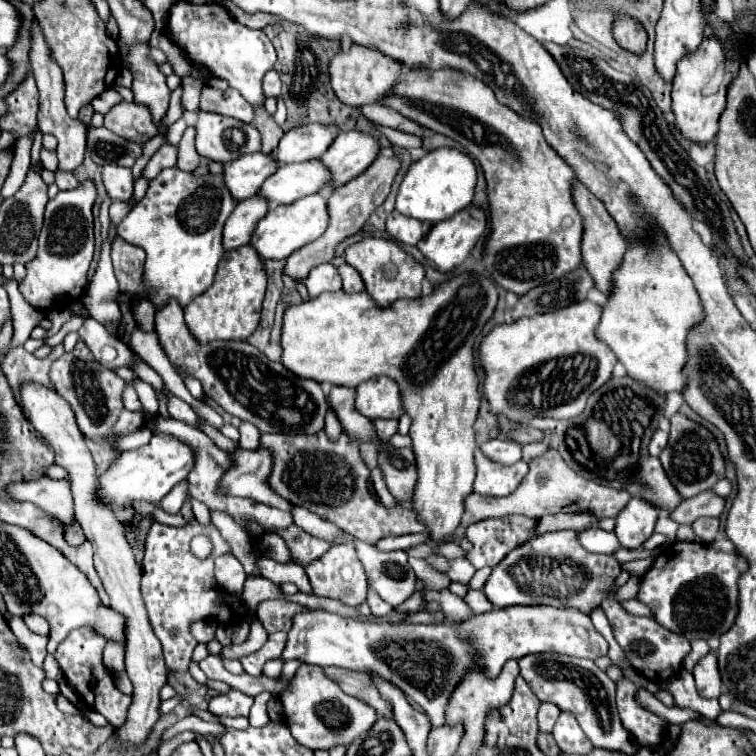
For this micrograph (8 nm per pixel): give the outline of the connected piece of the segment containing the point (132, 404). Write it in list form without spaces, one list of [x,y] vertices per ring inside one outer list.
[[[126,385],[126,389],[124,389],[122,397],[124,407],[128,407],[128,411],[140,411],[140,413],[144,414],[146,421],[148,421],[150,414],[145,412],[143,406],[136,401],[136,391],[134,391],[134,387],[132,387],[132,385]]]

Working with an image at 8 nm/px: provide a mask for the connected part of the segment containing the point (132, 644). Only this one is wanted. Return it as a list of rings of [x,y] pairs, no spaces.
[[[24,383],[22,385],[22,403],[24,403],[24,413],[26,413],[28,421],[52,445],[52,449],[56,453],[56,465],[64,467],[68,473],[66,481],[70,483],[70,489],[72,489],[74,515],[76,515],[76,521],[82,525],[86,539],[92,543],[94,565],[96,565],[102,585],[110,597],[110,607],[116,613],[124,615],[124,619],[126,619],[126,623],[124,623],[126,671],[128,671],[128,677],[134,685],[134,695],[132,695],[132,705],[128,707],[128,717],[126,717],[124,725],[116,729],[116,737],[120,743],[128,743],[128,745],[138,747],[150,737],[150,731],[154,729],[154,725],[160,717],[160,689],[168,677],[168,671],[164,667],[162,647],[150,627],[144,599],[140,593],[142,569],[132,559],[132,549],[128,547],[128,541],[124,537],[122,523],[116,519],[116,515],[108,507],[108,503],[104,503],[102,497],[98,495],[98,475],[94,469],[94,461],[92,461],[92,455],[84,443],[82,433],[76,425],[74,411],[70,409],[68,401],[62,399],[56,391],[50,391],[42,385]]]

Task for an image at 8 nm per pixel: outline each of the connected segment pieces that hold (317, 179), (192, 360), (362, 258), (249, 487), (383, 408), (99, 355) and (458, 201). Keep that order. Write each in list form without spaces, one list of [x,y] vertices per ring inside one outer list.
[[[310,159],[304,163],[280,165],[278,171],[264,181],[260,195],[272,201],[272,205],[292,203],[300,197],[320,193],[322,189],[330,187],[332,175],[322,165],[320,159]]]
[[[170,299],[164,309],[156,311],[154,327],[172,365],[186,375],[196,377],[202,383],[206,395],[230,415],[250,421],[262,433],[314,435],[324,429],[328,401],[320,389],[320,383],[300,379],[282,363],[266,359],[246,341],[210,341],[206,345],[198,343],[186,327],[182,307],[176,299]]]
[[[364,237],[362,241],[352,243],[350,247],[346,247],[344,257],[346,257],[346,261],[350,265],[344,263],[344,265],[338,267],[338,271],[342,275],[346,293],[362,291],[364,283],[366,283],[366,291],[374,297],[378,307],[388,307],[396,299],[416,299],[416,297],[420,297],[422,279],[424,279],[424,267],[412,255],[402,251],[396,241]]]
[[[260,447],[256,451],[238,449],[234,455],[234,467],[222,475],[222,491],[238,497],[252,497],[260,503],[272,505],[282,511],[290,511],[290,503],[276,495],[268,483],[272,473],[272,451]]]
[[[386,375],[368,379],[356,389],[356,409],[368,419],[400,419],[404,415],[402,391]]]
[[[86,319],[84,325],[78,329],[78,335],[80,339],[86,341],[92,355],[110,371],[118,367],[128,367],[128,369],[134,367],[136,357],[132,355],[128,345],[122,343],[120,339],[110,337],[110,333],[96,319]]]
[[[440,147],[428,151],[422,159],[414,161],[408,167],[398,189],[396,211],[420,219],[424,223],[438,223],[466,209],[472,203],[474,187],[476,187],[476,167],[472,159],[458,149]]]

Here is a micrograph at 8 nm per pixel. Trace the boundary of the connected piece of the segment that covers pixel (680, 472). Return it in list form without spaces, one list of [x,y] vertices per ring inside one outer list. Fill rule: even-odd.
[[[676,413],[672,417],[670,439],[668,439],[666,449],[660,455],[660,463],[662,463],[670,483],[676,487],[676,491],[684,499],[712,489],[712,485],[724,477],[724,459],[722,459],[722,453],[718,449],[716,439],[712,437],[712,433],[708,429],[704,429],[702,425],[686,419],[680,413]]]

